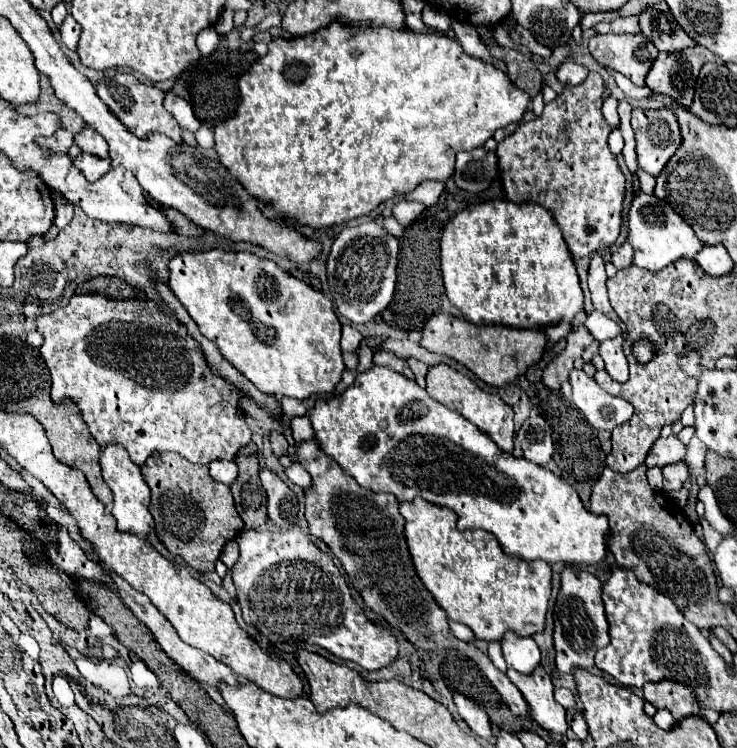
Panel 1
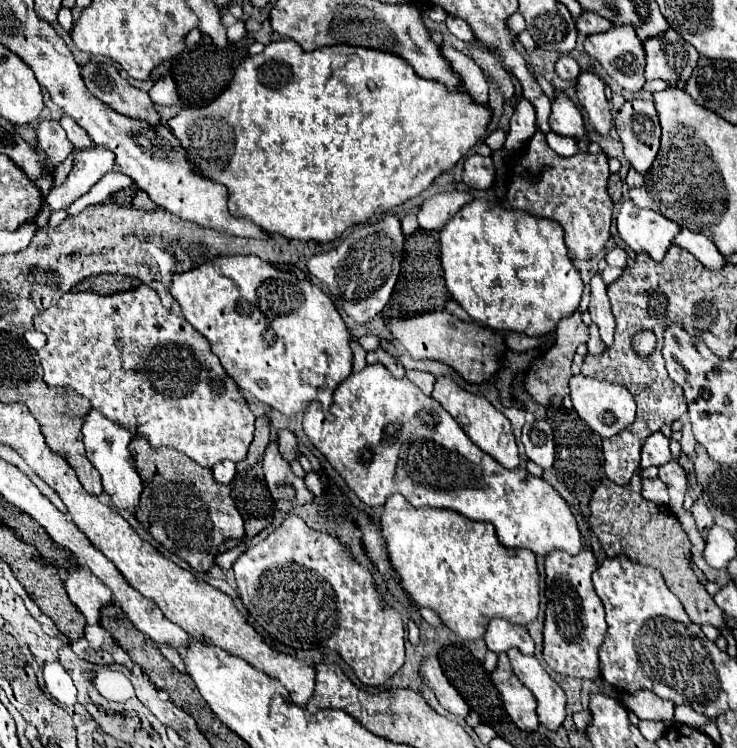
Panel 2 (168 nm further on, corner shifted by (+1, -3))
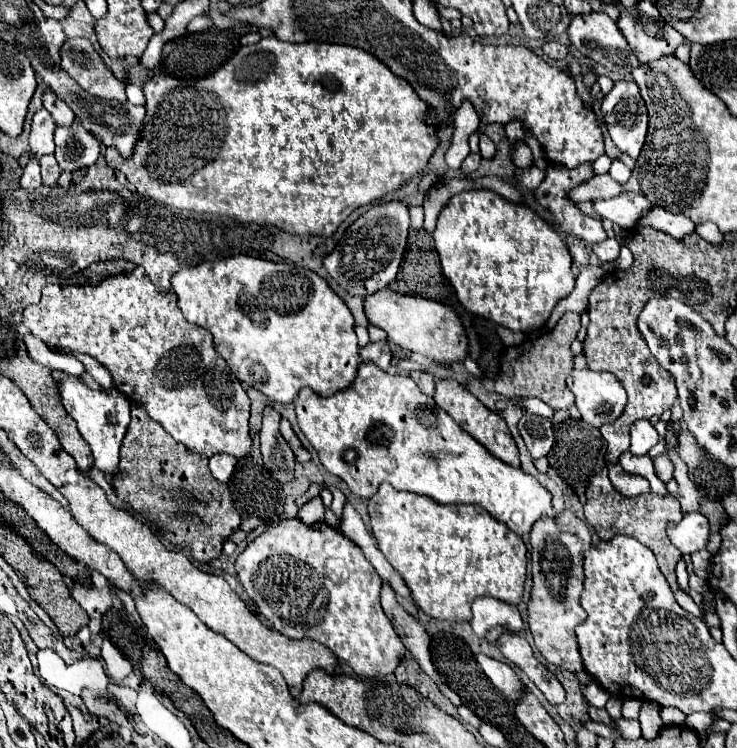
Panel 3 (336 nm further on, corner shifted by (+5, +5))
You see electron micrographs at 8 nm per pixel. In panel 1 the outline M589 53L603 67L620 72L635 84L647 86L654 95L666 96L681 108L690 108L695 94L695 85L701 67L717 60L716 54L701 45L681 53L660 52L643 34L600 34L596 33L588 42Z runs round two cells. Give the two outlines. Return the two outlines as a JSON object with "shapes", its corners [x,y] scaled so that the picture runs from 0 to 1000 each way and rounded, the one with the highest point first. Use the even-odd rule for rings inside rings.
{"shapes":[[[[809,44],[798,56],[798,67],[811,86],[841,96],[867,116],[877,114],[878,98],[896,71],[870,44]]],[[[951,60],[924,71],[896,70],[878,98],[877,115],[887,127],[904,128],[924,144],[936,144],[951,90],[973,80],[972,72]]]]}

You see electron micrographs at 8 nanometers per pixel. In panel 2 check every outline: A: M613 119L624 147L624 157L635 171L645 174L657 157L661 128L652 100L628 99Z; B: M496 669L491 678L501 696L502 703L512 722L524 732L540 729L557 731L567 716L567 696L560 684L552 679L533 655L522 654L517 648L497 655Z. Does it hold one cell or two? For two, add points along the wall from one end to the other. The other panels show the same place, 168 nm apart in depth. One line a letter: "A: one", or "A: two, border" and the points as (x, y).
A: one
B: two, border (507, 652), (513, 673), (536, 699), (536, 712), (542, 728)

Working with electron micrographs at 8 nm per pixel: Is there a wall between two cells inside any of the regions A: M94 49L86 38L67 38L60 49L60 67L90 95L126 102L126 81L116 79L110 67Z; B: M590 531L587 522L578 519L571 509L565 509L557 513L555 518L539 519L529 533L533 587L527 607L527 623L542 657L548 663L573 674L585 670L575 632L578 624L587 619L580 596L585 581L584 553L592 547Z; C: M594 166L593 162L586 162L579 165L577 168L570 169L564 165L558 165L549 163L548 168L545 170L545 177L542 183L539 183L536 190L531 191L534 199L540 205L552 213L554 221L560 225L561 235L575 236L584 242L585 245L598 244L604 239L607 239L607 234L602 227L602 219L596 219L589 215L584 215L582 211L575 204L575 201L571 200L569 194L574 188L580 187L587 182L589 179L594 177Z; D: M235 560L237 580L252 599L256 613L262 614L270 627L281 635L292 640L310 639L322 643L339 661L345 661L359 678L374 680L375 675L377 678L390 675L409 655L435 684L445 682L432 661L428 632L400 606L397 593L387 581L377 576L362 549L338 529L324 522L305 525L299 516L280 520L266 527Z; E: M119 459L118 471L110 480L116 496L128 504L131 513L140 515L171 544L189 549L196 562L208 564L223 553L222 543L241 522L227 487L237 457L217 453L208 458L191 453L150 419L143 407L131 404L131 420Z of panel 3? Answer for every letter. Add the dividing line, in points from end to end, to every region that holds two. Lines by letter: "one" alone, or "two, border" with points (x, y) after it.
A: one
B: one
C: one
D: two, border (383, 581), (380, 589), (381, 607), (408, 654)
E: two, border (209, 458), (208, 468), (210, 473), (219, 481), (226, 482)

